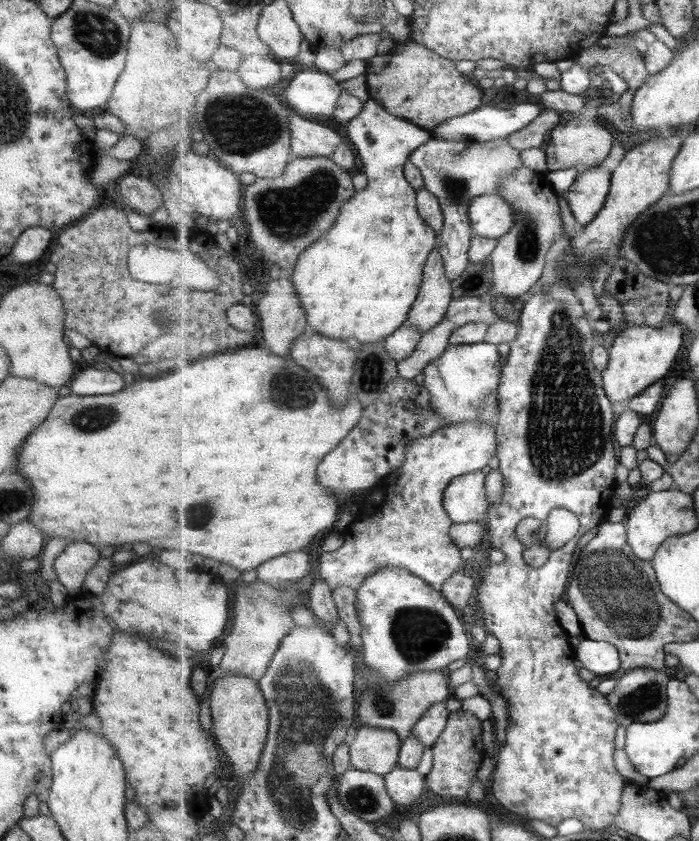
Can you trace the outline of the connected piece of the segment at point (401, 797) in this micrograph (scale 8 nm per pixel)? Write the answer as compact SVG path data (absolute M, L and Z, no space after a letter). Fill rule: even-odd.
M398 766L389 774L384 775L387 790L392 795L392 799L401 806L415 804L423 790L425 790L426 779L417 770L407 770Z

